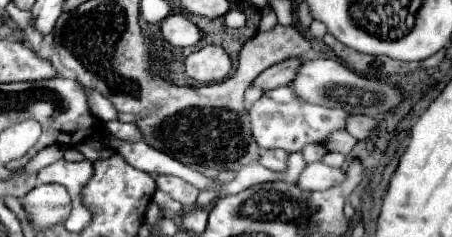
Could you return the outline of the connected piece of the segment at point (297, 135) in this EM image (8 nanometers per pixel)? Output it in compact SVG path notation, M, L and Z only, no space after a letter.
M290 86L274 88L262 94L260 100L250 108L250 124L254 140L260 148L282 148L286 152L298 152L304 144L322 142L332 130L344 128L344 120L348 112L338 108L326 108L316 104L306 104L292 92Z

